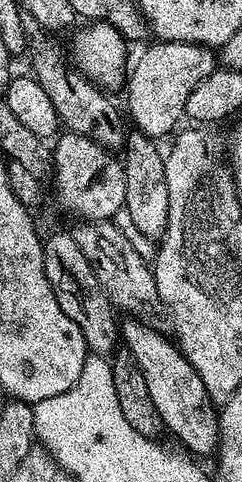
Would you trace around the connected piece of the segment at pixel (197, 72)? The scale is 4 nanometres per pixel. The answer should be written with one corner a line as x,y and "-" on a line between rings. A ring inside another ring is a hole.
158,41
151,49
144,50
142,58
135,65
133,62
124,86
124,109
133,128
153,139
166,136
169,138
179,128
178,120
183,120
188,95
192,95
192,91
196,91
199,83
208,75
212,75
215,68
215,50
205,45
189,45
183,41

